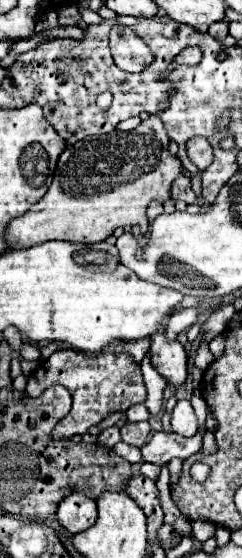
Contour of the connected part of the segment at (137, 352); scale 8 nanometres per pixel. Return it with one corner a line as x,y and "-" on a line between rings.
149,338
145,340
135,340
135,342
115,342
107,348
103,348
103,352
129,352
137,364
141,364
141,360
145,358
149,350

